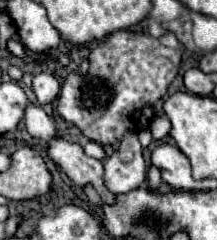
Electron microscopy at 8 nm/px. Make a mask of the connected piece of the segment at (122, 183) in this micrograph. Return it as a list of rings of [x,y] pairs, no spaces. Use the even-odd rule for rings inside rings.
[[[126,132],[118,150],[104,162],[104,184],[112,194],[136,190],[146,180],[146,164],[136,132]]]

